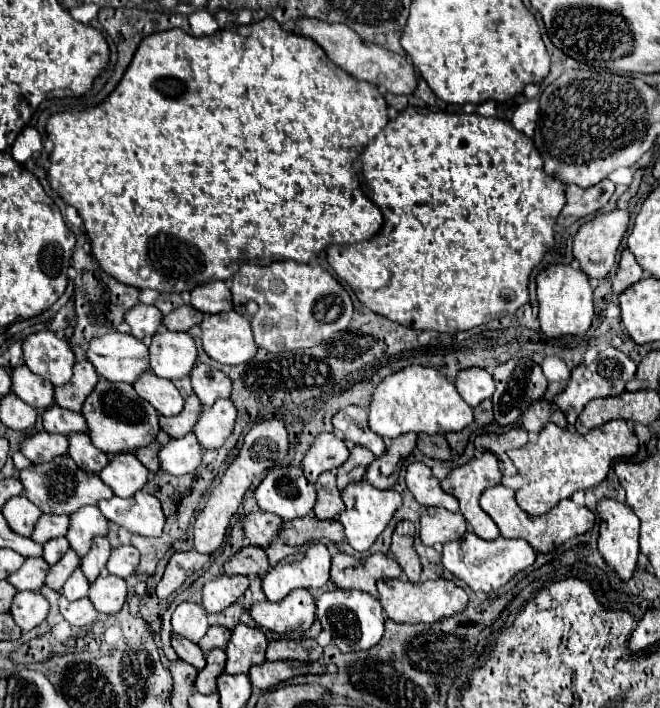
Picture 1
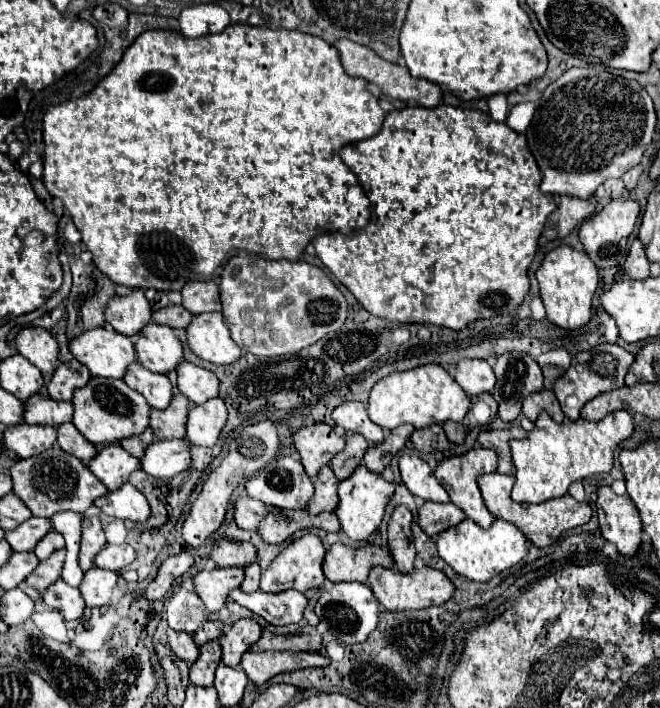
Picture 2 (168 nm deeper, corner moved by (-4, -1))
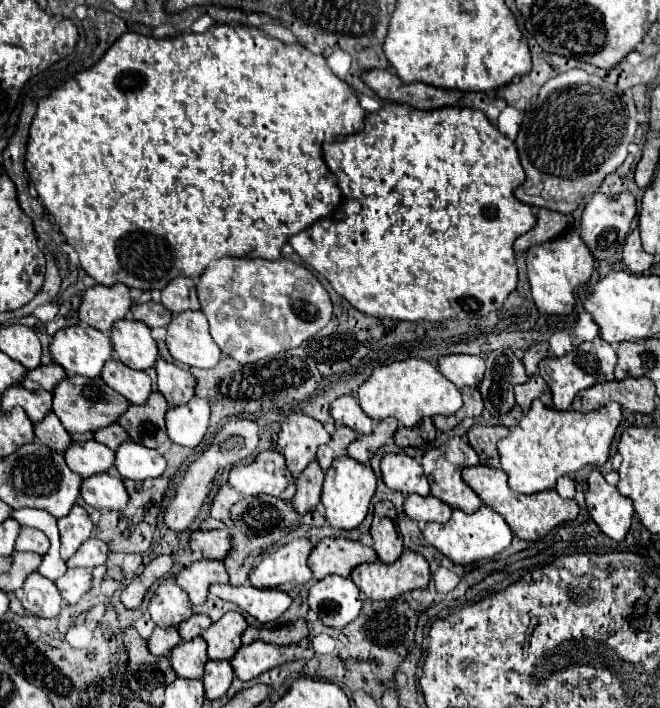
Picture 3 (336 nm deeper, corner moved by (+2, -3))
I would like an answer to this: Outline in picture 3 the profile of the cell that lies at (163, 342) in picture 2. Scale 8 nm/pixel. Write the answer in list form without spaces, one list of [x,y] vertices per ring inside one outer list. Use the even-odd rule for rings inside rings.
[[[118,321],[112,327],[112,345],[118,359],[132,369],[146,371],[156,365],[158,345],[150,335],[150,327],[140,321]]]

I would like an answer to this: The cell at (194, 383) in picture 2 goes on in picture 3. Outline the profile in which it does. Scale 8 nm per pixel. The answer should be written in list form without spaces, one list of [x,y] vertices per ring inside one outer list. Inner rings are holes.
[[[164,359],[156,361],[158,389],[170,405],[186,405],[196,395],[196,379],[190,371],[180,369]]]

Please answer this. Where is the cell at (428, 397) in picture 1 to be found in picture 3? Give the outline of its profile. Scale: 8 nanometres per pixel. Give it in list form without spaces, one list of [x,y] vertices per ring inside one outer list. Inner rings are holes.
[[[406,359],[374,369],[372,377],[358,389],[358,403],[372,421],[394,417],[400,425],[412,427],[418,425],[422,417],[456,415],[456,411],[462,407],[462,395],[460,389],[428,361]]]

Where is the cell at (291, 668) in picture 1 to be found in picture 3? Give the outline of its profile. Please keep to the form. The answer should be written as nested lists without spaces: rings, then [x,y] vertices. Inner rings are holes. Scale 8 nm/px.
[[[252,643],[252,645],[242,645],[236,655],[232,657],[232,667],[238,679],[242,681],[252,681],[260,673],[270,671],[282,663],[290,663],[294,659],[310,659],[314,657],[312,649],[302,649],[300,645],[270,645],[270,643]]]

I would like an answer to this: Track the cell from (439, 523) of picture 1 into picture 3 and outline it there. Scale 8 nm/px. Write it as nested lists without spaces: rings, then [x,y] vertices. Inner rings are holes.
[[[408,495],[404,501],[404,513],[412,519],[418,521],[420,525],[424,523],[444,523],[452,515],[452,509],[442,503],[436,497],[420,497],[420,495]]]

